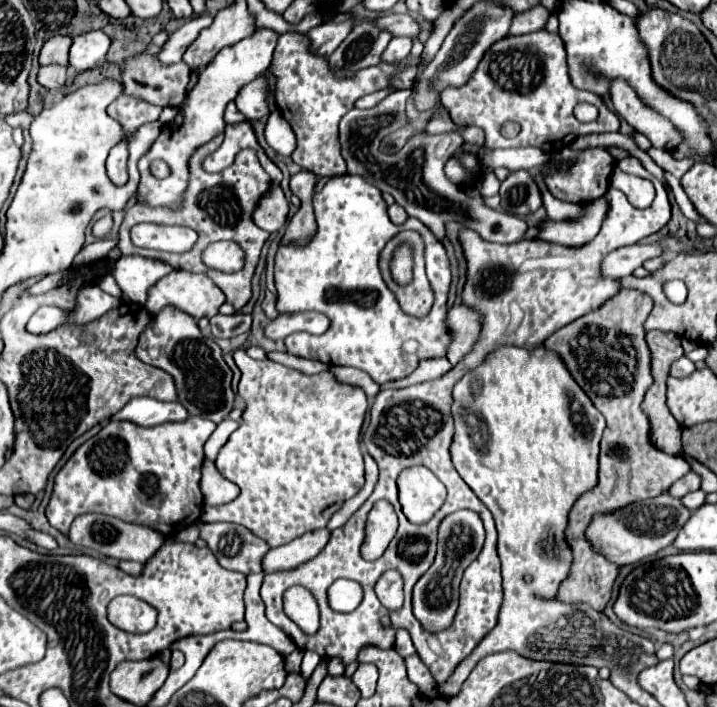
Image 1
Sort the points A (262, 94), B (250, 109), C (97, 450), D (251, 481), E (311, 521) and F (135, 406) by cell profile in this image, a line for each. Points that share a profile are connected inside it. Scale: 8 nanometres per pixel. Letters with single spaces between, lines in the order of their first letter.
A B
C
D E
F

